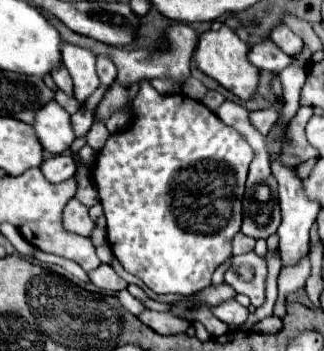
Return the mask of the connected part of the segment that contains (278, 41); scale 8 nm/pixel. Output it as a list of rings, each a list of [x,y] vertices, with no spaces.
[[[279,25],[279,27],[275,27],[273,31],[271,31],[271,41],[281,49],[281,51],[285,51],[287,55],[297,55],[297,53],[301,53],[303,51],[303,41],[301,41],[301,37],[297,37],[289,27],[285,27],[285,25]]]

